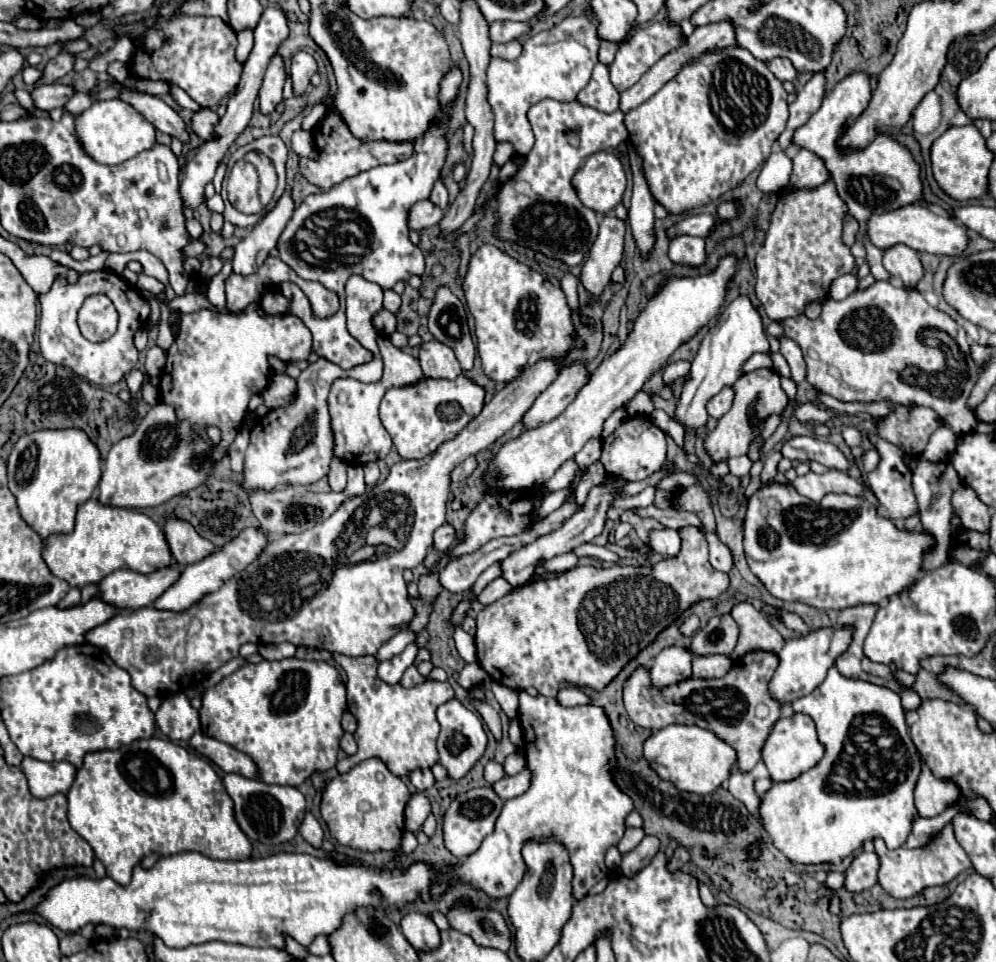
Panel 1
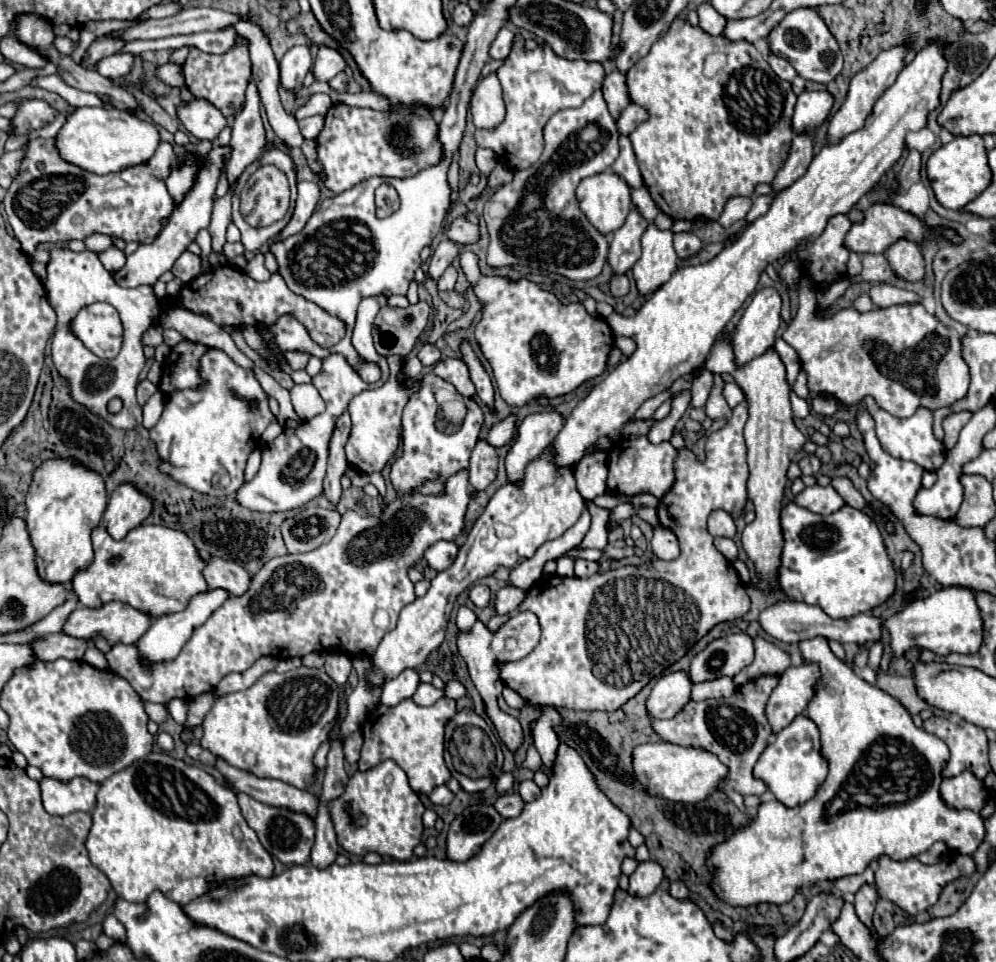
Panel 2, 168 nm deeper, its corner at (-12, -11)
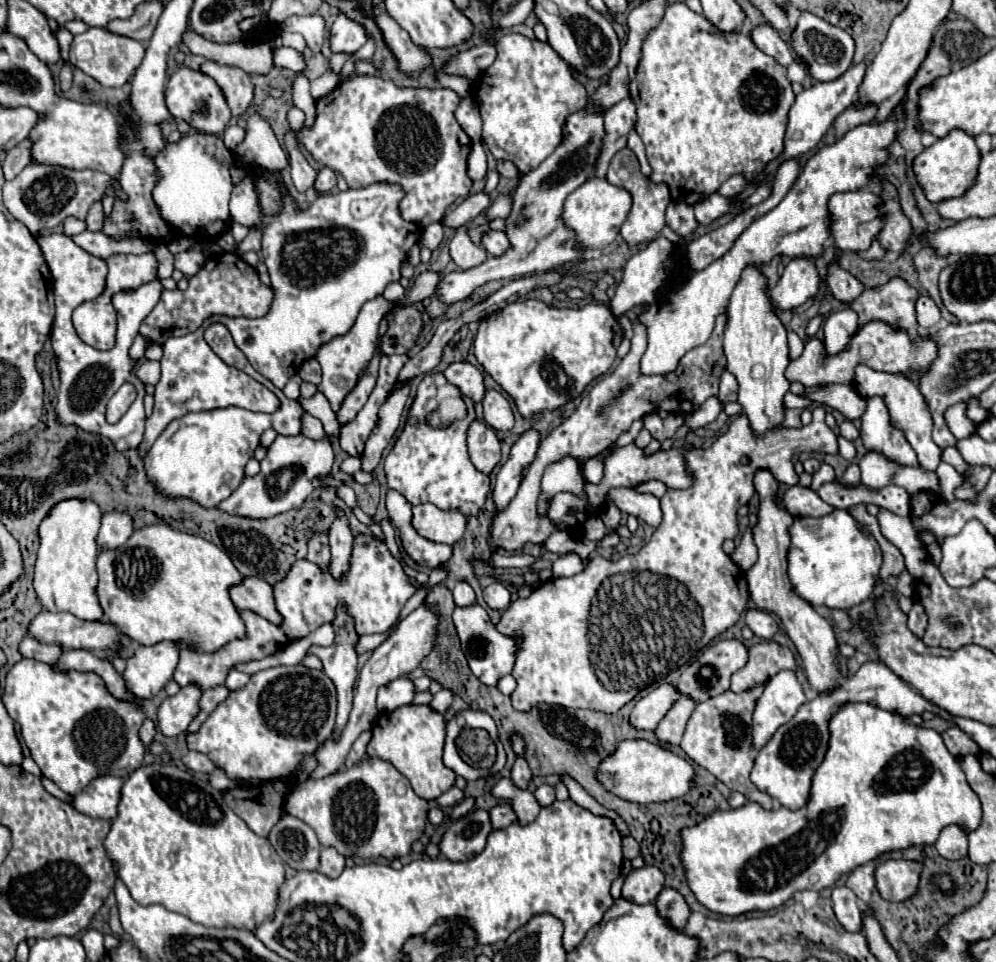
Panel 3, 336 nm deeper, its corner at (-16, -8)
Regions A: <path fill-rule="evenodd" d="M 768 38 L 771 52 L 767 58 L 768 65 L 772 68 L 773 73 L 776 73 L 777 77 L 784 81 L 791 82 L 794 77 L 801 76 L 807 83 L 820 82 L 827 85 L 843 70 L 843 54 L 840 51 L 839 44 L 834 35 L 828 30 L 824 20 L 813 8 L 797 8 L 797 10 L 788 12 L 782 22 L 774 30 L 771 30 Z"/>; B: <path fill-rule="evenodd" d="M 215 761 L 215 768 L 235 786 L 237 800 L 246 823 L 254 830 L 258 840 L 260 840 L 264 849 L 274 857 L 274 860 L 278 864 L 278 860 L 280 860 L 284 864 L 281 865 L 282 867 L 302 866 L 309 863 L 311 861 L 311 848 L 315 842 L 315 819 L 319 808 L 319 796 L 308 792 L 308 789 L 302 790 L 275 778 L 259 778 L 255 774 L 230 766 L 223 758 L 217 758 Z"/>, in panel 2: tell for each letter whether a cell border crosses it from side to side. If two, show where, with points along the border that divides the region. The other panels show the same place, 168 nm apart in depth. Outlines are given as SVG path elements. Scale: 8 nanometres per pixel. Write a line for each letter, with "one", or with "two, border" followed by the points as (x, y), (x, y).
A: two, border (771, 53), (773, 52), (783, 57), (795, 69), (797, 75)
B: two, border (237, 793), (247, 793), (268, 805), (304, 813), (314, 821)

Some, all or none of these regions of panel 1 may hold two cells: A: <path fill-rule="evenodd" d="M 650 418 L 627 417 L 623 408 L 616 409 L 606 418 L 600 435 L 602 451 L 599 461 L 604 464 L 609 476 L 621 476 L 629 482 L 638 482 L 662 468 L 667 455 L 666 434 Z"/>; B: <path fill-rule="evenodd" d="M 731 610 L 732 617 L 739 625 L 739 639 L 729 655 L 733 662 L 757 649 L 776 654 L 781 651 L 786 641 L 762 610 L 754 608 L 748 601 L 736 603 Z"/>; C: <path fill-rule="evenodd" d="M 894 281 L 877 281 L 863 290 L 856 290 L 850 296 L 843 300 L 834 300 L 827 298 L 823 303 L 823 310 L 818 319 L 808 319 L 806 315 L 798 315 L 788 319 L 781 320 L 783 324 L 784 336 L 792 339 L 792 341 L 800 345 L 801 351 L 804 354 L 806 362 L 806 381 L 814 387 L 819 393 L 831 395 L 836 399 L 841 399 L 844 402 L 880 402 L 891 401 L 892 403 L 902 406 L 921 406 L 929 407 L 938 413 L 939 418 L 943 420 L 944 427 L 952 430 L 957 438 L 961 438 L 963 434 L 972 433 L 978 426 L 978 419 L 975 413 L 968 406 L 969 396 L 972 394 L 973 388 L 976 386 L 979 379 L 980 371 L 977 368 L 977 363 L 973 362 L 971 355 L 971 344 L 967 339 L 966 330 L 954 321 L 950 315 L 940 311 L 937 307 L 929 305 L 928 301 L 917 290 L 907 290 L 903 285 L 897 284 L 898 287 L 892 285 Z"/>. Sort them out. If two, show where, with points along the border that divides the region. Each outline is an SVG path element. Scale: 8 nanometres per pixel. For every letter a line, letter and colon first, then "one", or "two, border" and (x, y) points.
A: two, border (627, 417), (614, 430), (602, 440)
B: one
C: one

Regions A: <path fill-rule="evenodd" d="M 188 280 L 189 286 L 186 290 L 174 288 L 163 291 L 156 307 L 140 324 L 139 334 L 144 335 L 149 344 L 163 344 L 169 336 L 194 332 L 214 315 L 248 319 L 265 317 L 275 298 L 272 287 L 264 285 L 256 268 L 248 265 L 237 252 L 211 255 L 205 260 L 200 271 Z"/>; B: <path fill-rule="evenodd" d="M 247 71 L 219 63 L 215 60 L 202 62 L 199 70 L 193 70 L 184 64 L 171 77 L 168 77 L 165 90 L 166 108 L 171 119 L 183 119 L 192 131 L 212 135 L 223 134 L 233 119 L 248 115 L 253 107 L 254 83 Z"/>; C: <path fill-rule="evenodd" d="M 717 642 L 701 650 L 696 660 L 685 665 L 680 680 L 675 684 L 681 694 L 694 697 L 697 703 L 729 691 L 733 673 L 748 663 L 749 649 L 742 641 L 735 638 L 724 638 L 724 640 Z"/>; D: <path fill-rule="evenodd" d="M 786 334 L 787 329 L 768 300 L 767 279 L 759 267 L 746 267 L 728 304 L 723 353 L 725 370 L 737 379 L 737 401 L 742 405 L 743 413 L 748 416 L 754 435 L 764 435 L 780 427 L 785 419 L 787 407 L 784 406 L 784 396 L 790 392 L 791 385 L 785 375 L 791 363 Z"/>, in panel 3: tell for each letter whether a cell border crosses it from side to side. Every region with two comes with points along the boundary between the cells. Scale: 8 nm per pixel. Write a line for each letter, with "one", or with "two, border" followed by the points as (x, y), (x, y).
A: one
B: two, border (198, 70), (210, 77), (220, 89), (232, 119)
C: one
D: one

